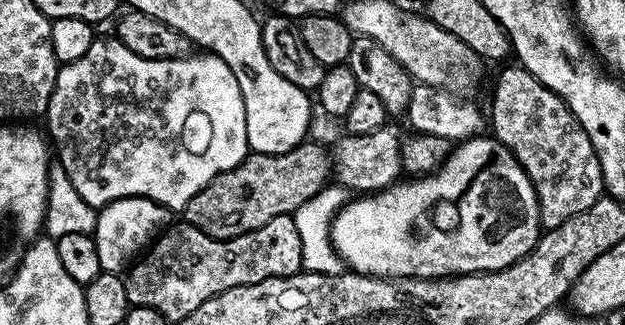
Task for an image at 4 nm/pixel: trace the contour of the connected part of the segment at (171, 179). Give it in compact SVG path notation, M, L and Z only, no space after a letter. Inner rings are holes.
M115 36L96 37L89 52L85 52L81 60L60 65L59 75L47 105L45 121L47 121L48 130L46 133L53 143L54 153L55 150L59 153L58 165L65 168L73 188L81 192L81 200L85 200L85 204L96 208L105 207L118 198L148 198L161 204L166 210L181 212L187 207L189 200L193 200L193 196L197 196L197 192L201 192L201 188L209 184L209 180L216 178L222 170L241 164L249 153L245 132L245 104L241 100L241 88L237 84L237 76L233 76L225 60L221 60L210 52L195 52L181 58L149 60L145 56L137 56L137 52L129 52L129 48L125 48L125 44Z

